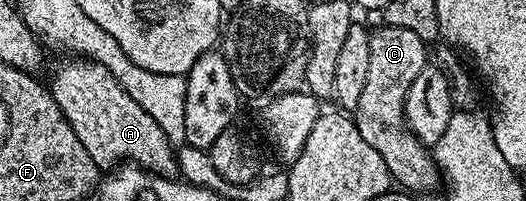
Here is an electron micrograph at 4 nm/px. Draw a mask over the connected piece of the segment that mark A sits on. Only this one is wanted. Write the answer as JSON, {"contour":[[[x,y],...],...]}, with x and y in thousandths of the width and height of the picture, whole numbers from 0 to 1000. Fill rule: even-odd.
{"contour":[[[139,289],[133,303],[133,318],[120,323],[103,368],[97,453],[112,547],[120,547],[127,607],[135,607],[135,647],[143,647],[143,687],[158,706],[165,766],[173,766],[186,841],[207,846],[224,806],[243,806],[247,821],[278,836],[297,876],[335,881],[338,816],[333,721],[317,687],[317,667],[310,667],[310,647],[302,647],[302,607],[295,607],[295,587],[287,587],[287,567],[279,567],[279,547],[272,547],[272,527],[264,527],[264,507],[257,507],[257,488],[249,488],[241,448],[234,448],[234,428],[211,368],[211,348],[203,348],[203,328],[160,289]]]}

